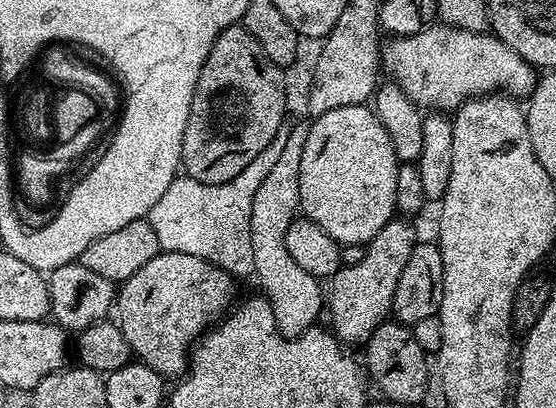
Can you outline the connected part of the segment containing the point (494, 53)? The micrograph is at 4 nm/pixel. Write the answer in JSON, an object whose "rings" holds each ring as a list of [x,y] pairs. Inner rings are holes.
{"rings":[[[426,25],[420,33],[405,37],[394,37],[384,47],[384,67],[391,71],[393,82],[402,88],[402,92],[417,103],[419,108],[433,109],[438,113],[453,113],[462,104],[479,95],[505,93],[511,97],[526,97],[534,90],[536,82],[535,68],[531,67],[520,53],[516,53],[504,41],[493,33],[469,31],[459,27],[445,25]]]}

